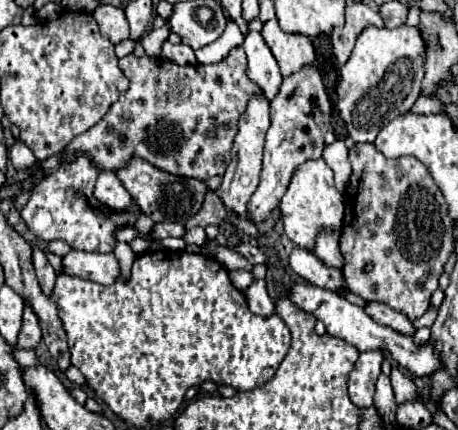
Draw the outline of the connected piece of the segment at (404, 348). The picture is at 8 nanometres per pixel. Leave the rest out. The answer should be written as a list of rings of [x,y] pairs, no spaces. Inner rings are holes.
[[[298,282],[298,284],[292,284],[288,288],[288,298],[292,298],[292,304],[298,306],[300,310],[308,312],[308,314],[314,314],[316,320],[324,322],[326,326],[326,332],[330,336],[336,336],[336,338],[342,338],[346,340],[348,344],[356,346],[360,352],[368,352],[368,350],[388,350],[392,354],[392,358],[406,370],[410,370],[414,376],[426,376],[430,378],[432,374],[436,374],[440,368],[442,368],[442,360],[440,360],[440,354],[436,354],[436,350],[432,348],[430,342],[426,344],[416,344],[412,336],[404,336],[388,326],[380,326],[376,320],[368,318],[366,310],[360,308],[360,306],[354,306],[350,304],[346,298],[334,294],[334,292],[328,292],[324,288],[318,288],[314,284],[308,284],[308,282]]]

